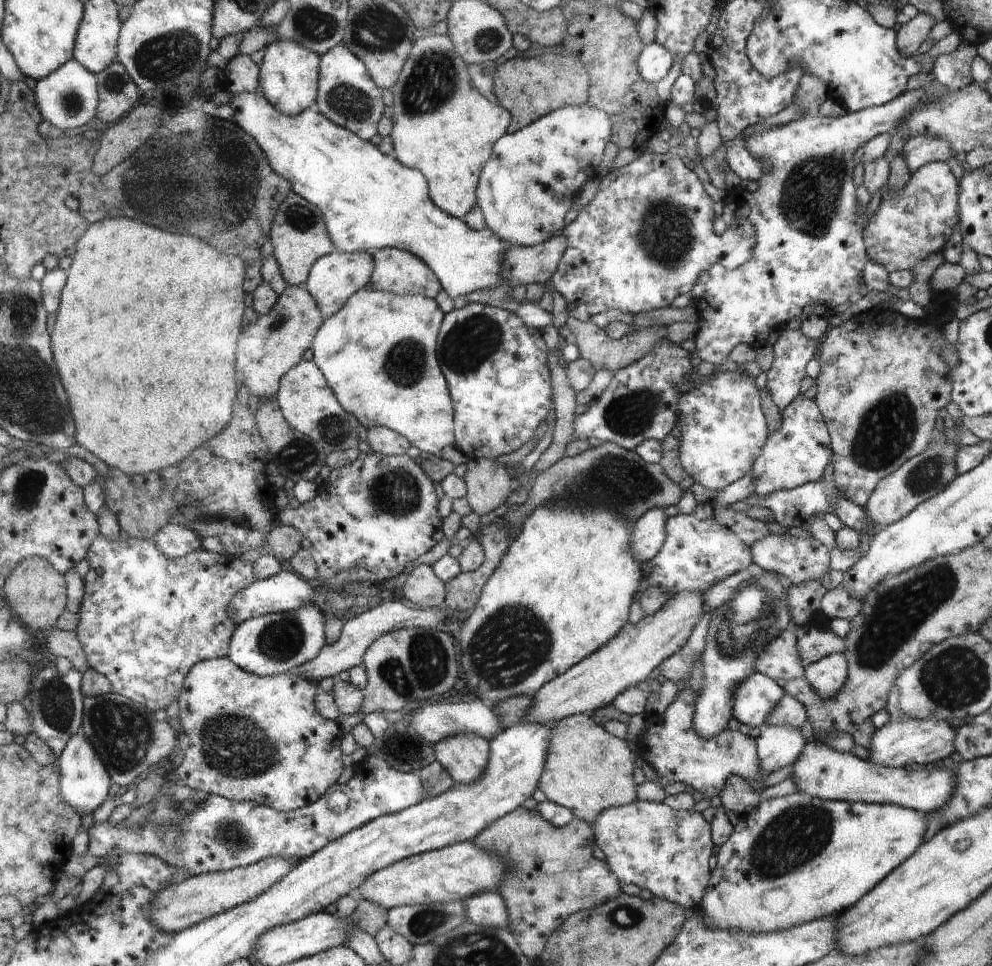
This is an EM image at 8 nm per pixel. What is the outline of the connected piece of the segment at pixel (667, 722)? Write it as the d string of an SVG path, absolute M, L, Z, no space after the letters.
M681 686L678 696L664 714L646 718L644 732L633 742L636 752L656 771L660 785L674 782L686 784L693 790L692 795L696 799L720 794L725 788L725 782L732 776L740 776L755 785L765 777L757 753L757 741L739 730L728 728L718 734L718 738L702 738L692 719L696 698L697 694L692 688Z

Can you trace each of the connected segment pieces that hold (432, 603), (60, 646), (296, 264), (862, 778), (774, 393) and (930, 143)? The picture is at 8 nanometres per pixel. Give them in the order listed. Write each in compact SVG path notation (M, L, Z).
M419 565L410 572L397 594L412 606L422 609L438 608L444 602L445 583L438 578L432 566Z
M56 629L47 640L47 648L57 657L65 656L80 672L86 674L92 668L77 632Z
M296 193L286 198L286 206L280 206L272 232L270 240L274 247L273 256L288 285L304 286L309 280L313 265L322 257L336 251L321 210Z
M818 738L813 742L806 742L802 754L796 759L792 768L794 772L791 778L798 792L826 800L846 800L846 802L864 802L864 804L893 804L928 815L935 813L936 810L941 810L956 797L957 773L955 769L948 770L944 767L942 770L928 771L928 768L923 767L909 771L904 767L882 766L878 762L872 762L871 759L864 760L849 752L834 750Z
M781 330L778 341L773 345L774 360L767 372L766 387L774 404L780 411L793 404L800 394L800 382L806 376L804 366L816 354L816 342L806 338L798 330Z
M918 134L906 140L900 153L904 154L904 160L913 173L929 162L945 162L954 156L955 151L948 139L944 142L942 138L934 138L930 134Z

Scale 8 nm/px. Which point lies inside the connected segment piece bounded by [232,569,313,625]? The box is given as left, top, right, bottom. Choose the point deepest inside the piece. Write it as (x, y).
(286, 591)

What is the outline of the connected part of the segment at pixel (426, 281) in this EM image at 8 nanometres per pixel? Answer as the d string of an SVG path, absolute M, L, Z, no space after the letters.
M385 248L369 250L368 254L376 260L371 288L432 299L444 289L429 264L410 251Z

